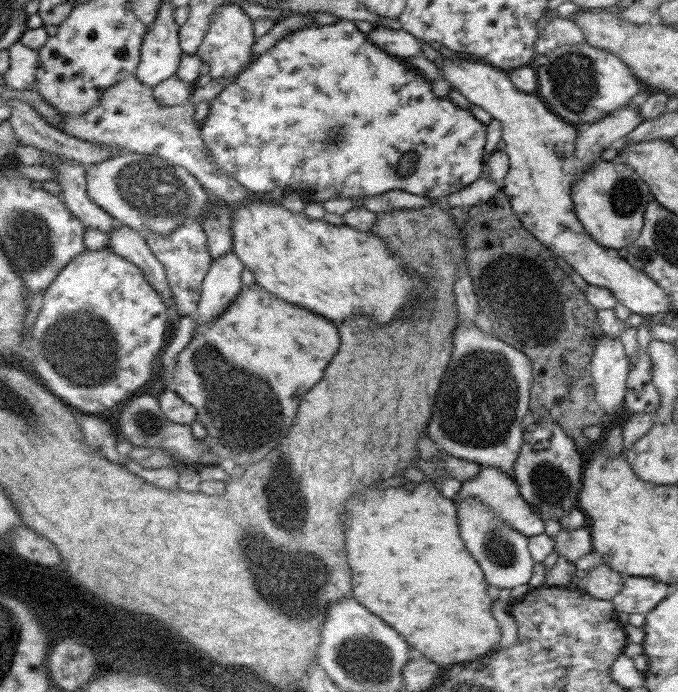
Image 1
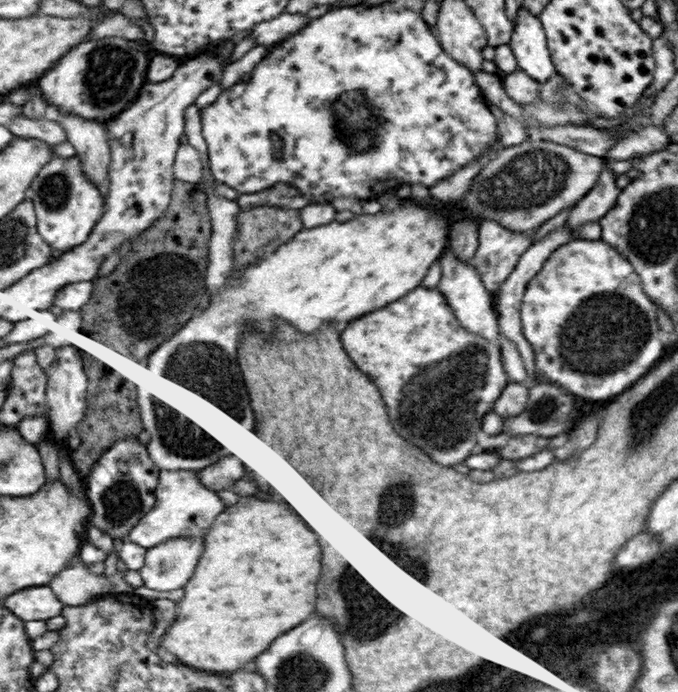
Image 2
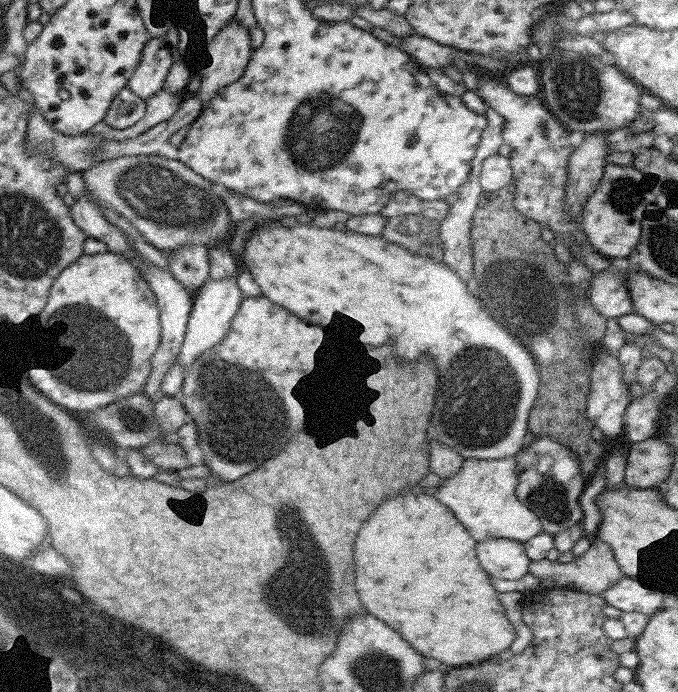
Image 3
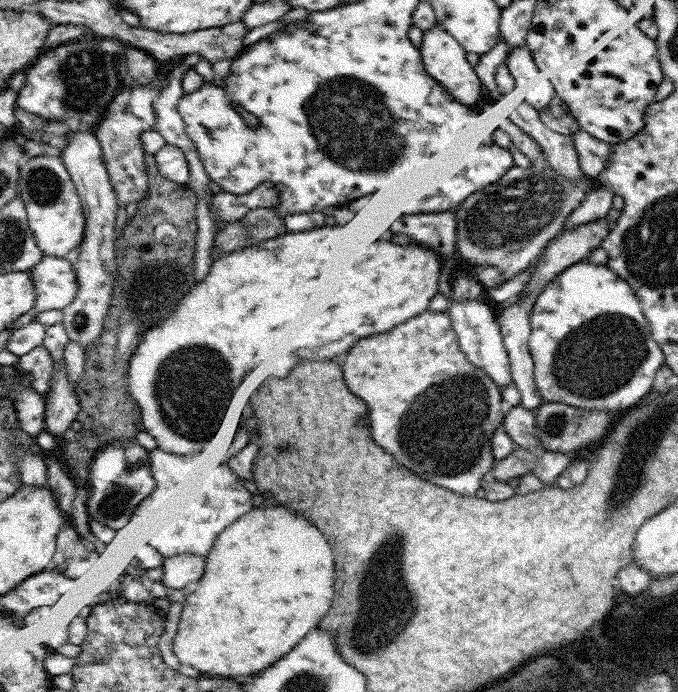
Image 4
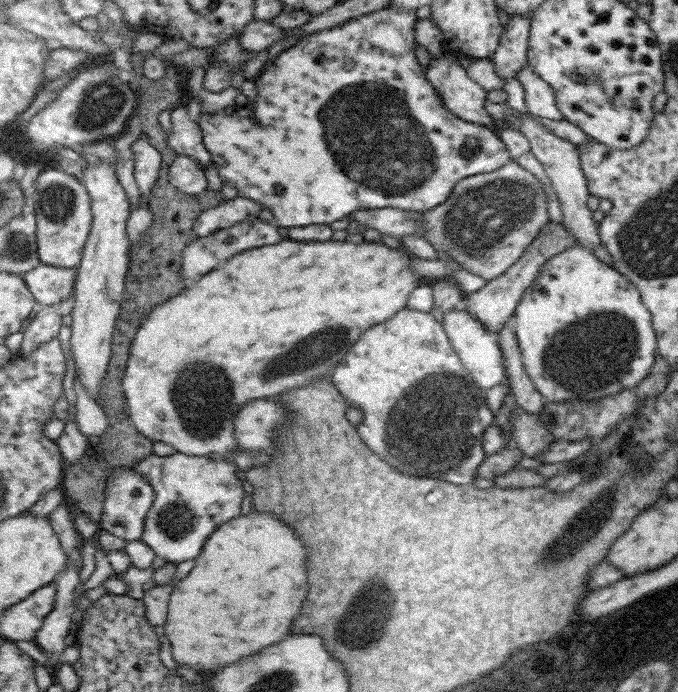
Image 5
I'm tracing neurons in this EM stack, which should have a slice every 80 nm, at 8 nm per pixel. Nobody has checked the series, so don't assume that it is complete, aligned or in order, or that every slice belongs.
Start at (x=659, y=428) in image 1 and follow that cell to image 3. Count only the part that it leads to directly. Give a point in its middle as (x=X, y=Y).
(x=648, y=462)

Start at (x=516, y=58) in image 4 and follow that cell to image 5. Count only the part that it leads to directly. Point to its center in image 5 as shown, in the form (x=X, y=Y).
(x=540, y=100)

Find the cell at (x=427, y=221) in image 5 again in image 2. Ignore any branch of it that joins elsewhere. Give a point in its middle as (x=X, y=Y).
(x=523, y=187)

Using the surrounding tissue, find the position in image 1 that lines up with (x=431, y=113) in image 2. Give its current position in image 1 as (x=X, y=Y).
(x=256, y=129)

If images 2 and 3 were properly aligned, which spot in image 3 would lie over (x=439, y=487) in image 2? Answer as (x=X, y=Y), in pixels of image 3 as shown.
(x=245, y=497)

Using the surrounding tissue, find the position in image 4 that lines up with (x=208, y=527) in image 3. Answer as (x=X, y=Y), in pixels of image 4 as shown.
(x=480, y=537)

